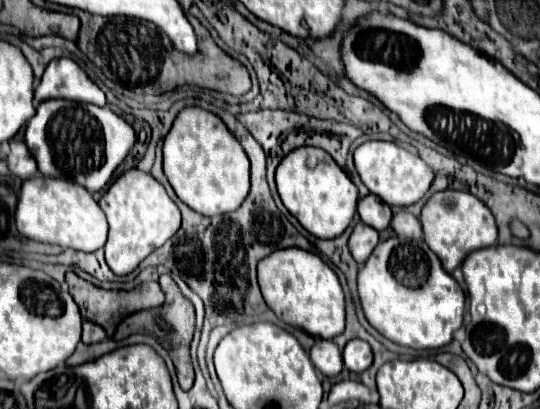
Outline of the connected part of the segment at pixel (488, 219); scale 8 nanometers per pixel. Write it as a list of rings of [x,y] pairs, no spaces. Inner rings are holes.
[[[459,190],[435,192],[425,202],[419,220],[423,224],[427,246],[439,256],[447,272],[453,272],[469,252],[493,246],[497,242],[497,226],[495,218],[491,216],[491,210],[477,196],[469,192],[459,192]]]

